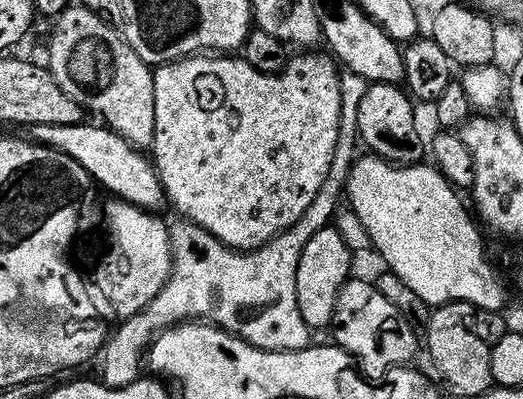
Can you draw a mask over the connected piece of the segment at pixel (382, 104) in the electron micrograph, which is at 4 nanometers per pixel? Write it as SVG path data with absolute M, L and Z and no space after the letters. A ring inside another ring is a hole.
M368 83L356 103L356 131L371 154L388 163L401 167L419 164L425 158L426 143L420 140L420 131L416 128L416 111L409 92L403 86L394 83Z

